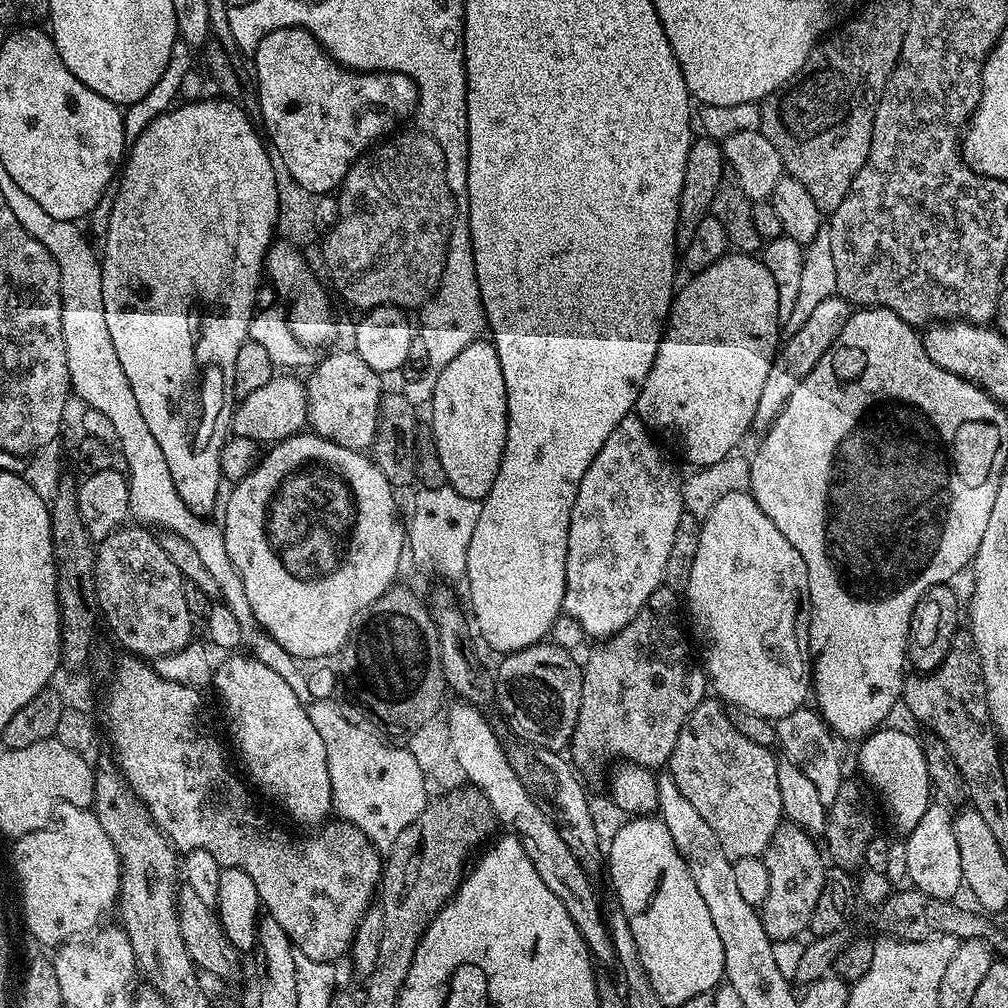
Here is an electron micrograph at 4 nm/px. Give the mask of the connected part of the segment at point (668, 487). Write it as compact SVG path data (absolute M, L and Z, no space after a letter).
M629 414L626 418L622 418L622 422L618 422L614 434L610 434L610 438L606 438L602 450L598 450L594 462L590 462L590 470L586 470L586 474L578 486L574 510L570 514L568 553L566 554L566 586L568 588L564 592L562 612L565 617L569 616L570 619L576 620L577 626L588 636L600 636L599 638L615 636L639 614L644 603L650 598L650 594L654 594L654 590L664 583L664 571L666 570L666 562L670 558L670 550L674 546L674 534L679 530L686 513L684 511L682 476L679 476L668 465L667 458L660 453L660 448L655 442L657 443L653 433L641 422L639 416Z

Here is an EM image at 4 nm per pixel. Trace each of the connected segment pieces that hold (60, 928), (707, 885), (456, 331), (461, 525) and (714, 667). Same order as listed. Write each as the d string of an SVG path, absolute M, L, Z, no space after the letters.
M58 804L50 820L35 835L29 835L16 850L26 897L27 921L41 940L55 941L64 936L80 938L83 932L99 929L104 908L116 903L120 891L120 859L95 811L73 804Z
M661 775L656 786L659 819L664 821L666 830L670 830L678 854L690 870L694 886L698 886L698 894L702 894L702 902L706 902L706 910L710 910L714 930L718 930L718 938L722 938L727 987L738 990L738 998L742 998L745 1005L776 1004L778 963L774 960L773 941L762 926L759 911L755 907L752 909L751 902L740 893L733 861L722 850L714 830L706 826L706 818L686 802L671 775Z
M466 222L453 223L449 231L448 253L442 278L430 299L419 309L418 338L426 346L426 358L432 356L432 372L442 374L457 354L466 346L481 339L488 332L488 319L484 316L482 298L476 281L470 226Z
M450 486L440 489L420 488L412 504L412 521L406 524L406 548L410 560L420 568L444 580L461 579L466 570L466 550L478 522L481 501L471 500Z
M748 492L726 494L726 498L722 498L722 502L718 502L718 506L714 506L714 510L710 510L710 514L703 517L699 529L698 554L694 558L694 570L690 570L690 582L686 593L686 608L687 611L688 608L692 611L692 620L696 623L696 628L700 631L701 638L704 639L702 667L707 679L710 681L711 691L713 688L717 692L713 693L725 705L731 706L733 704L733 709L753 712L755 716L763 716L769 722L781 720L786 714L798 710L807 701L804 700L807 696L809 699L810 685L814 680L812 661L808 650L810 605L808 602L806 562L802 562L802 554L798 554L798 550L794 550L794 546L790 546L790 542L786 542L786 538L782 538L778 526L774 526L774 522L770 522L770 518L766 518L766 514L762 514L758 502Z

